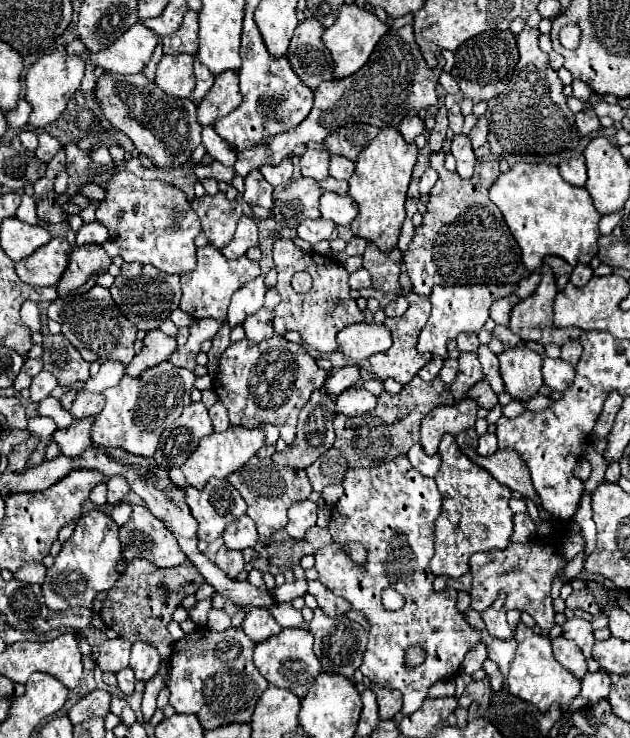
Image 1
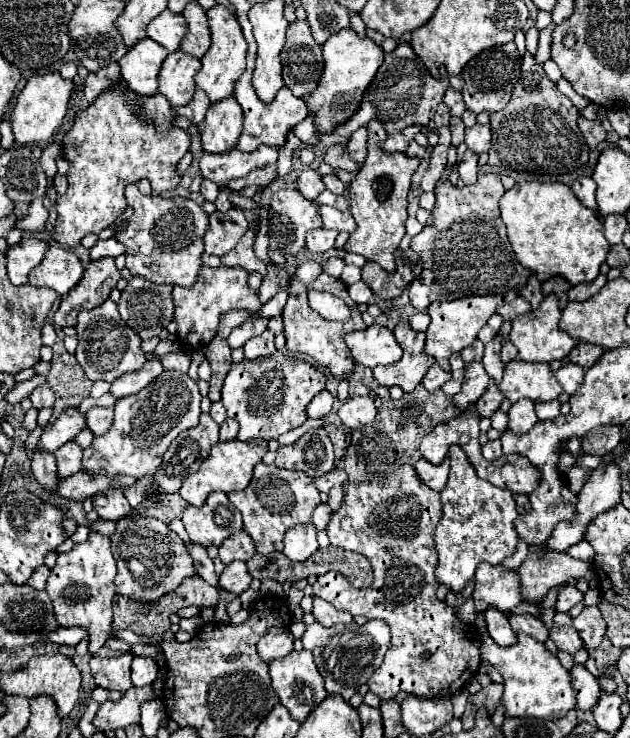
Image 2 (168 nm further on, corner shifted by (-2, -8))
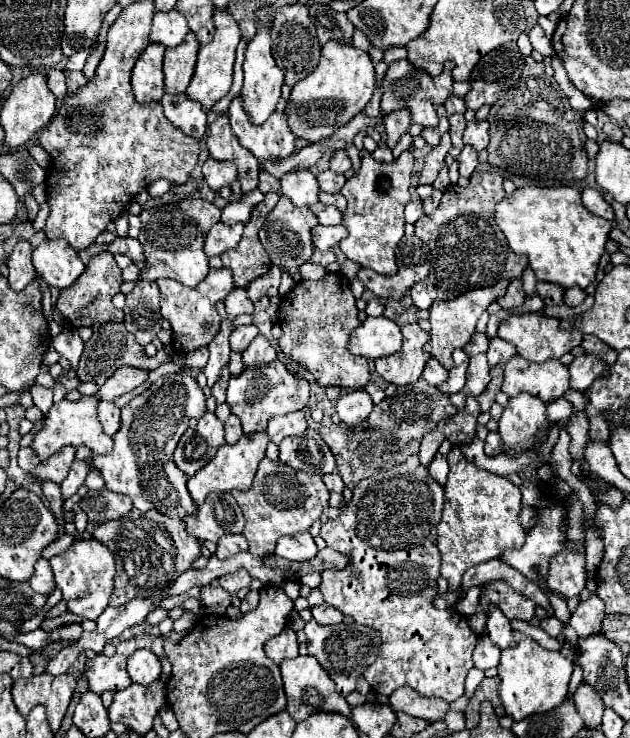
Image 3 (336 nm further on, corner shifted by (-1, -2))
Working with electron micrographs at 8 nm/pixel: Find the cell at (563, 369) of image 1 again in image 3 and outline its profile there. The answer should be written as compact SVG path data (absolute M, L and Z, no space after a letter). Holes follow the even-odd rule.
M578 355L568 369L570 369L570 387L586 391L608 369L608 365L596 355Z

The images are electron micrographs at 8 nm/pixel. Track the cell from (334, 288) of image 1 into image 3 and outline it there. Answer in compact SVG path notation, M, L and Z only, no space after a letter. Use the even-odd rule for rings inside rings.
M328 273L320 281L296 283L280 301L278 321L282 327L280 351L288 359L306 367L320 387L364 389L370 383L368 359L356 357L346 349L350 333L360 325L350 281L342 273Z

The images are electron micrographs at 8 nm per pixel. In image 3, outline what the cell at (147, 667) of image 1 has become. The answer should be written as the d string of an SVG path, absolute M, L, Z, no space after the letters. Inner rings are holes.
M138 649L128 657L128 675L140 685L150 685L162 673L160 657L148 649Z

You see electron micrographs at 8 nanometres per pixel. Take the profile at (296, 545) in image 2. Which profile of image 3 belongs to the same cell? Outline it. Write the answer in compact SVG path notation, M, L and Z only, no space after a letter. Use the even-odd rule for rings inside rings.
M306 531L306 533L298 533L298 535L286 535L286 537L280 537L278 543L276 543L276 555L278 557L284 557L284 559L290 559L290 561L308 561L316 555L316 543L312 539L312 535Z

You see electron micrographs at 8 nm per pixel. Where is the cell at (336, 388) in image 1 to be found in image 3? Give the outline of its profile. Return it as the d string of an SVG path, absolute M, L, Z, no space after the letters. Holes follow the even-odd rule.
M298 411L298 413L288 413L282 417L272 417L268 421L268 437L272 443L280 443L284 437L292 437L292 435L300 435L306 431L306 413Z

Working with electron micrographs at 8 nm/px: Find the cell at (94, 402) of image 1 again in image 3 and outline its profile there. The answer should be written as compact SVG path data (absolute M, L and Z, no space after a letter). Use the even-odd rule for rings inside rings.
M100 401L98 405L98 419L102 423L102 429L106 435L114 435L120 429L120 409L114 403Z

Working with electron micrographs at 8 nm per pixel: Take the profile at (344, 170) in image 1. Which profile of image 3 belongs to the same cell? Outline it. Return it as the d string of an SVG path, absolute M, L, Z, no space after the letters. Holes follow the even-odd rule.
M322 171L316 175L316 179L318 179L320 191L324 191L324 193L340 193L340 189L346 183L346 177L338 175L334 171Z

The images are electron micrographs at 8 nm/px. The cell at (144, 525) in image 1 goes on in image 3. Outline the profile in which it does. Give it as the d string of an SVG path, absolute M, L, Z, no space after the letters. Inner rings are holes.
M132 509L122 519L98 525L92 537L104 543L116 559L114 591L110 595L112 607L122 607L136 597L164 595L164 591L168 591L168 587L172 585L172 579L176 579L176 575L182 575L182 571L188 571L192 561L202 555L200 543L196 537L188 535L186 523L164 517L158 511L140 513Z

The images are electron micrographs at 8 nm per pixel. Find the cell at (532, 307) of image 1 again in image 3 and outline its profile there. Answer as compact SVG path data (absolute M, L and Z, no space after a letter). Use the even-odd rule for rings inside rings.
M522 313L522 315L510 315L504 319L498 327L498 337L512 343L520 357L536 363L544 363L548 359L560 359L564 353L570 353L574 347L582 343L580 331L560 331L558 319L546 317L540 313Z

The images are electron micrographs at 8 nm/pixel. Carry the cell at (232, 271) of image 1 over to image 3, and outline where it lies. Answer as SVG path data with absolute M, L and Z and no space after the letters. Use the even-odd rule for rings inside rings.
M210 269L208 277L198 287L186 287L180 281L158 279L160 287L160 311L162 317L172 325L172 347L176 353L190 353L194 349L206 347L220 331L220 315L216 313L216 303L226 299L226 295L234 289L232 271L230 269ZM206 323L210 325L206 329Z

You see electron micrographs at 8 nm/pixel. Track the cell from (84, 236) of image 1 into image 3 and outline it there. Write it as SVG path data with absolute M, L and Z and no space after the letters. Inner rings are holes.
M118 237L114 239L110 245L108 245L108 251L110 253L122 253L122 255L128 255L128 259L142 271L146 271L146 259L144 259L144 249L140 245L138 239L132 239L132 237Z

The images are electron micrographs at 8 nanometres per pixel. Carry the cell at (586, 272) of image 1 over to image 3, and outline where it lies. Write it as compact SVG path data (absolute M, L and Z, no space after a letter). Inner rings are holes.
M570 287L570 289L566 289L566 293L564 293L564 305L568 305L568 307L580 305L584 299L586 299L586 293L584 293L580 287Z

